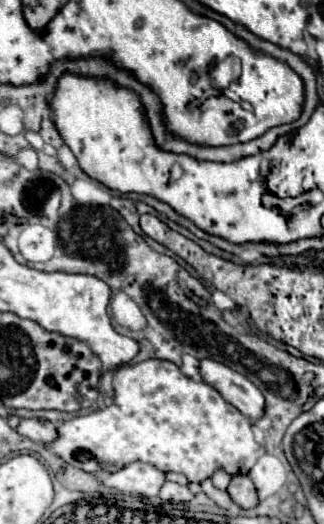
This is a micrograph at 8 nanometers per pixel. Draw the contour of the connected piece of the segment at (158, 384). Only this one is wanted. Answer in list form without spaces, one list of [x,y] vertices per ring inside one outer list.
[[[145,360],[133,366],[123,366],[113,374],[113,390],[115,398],[111,406],[61,422],[57,426],[57,438],[49,442],[47,448],[67,464],[93,474],[109,474],[125,466],[125,462],[141,460],[163,472],[181,472],[189,478],[189,482],[203,482],[211,478],[217,468],[229,470],[233,476],[247,474],[255,460],[265,454],[263,446],[257,444],[253,436],[251,420],[225,402],[213,386],[183,376],[173,362]]]

